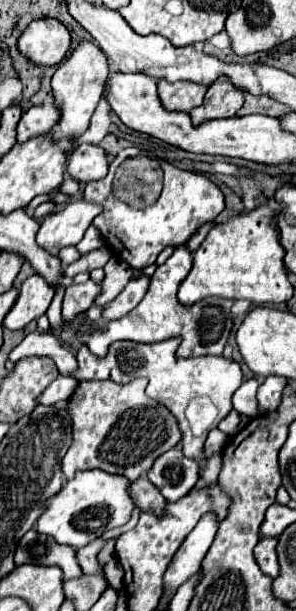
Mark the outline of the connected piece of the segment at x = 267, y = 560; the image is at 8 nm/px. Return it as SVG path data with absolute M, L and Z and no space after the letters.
M263 537L255 545L255 559L259 567L265 567L265 573L271 577L279 575L279 561L277 561L277 537Z

